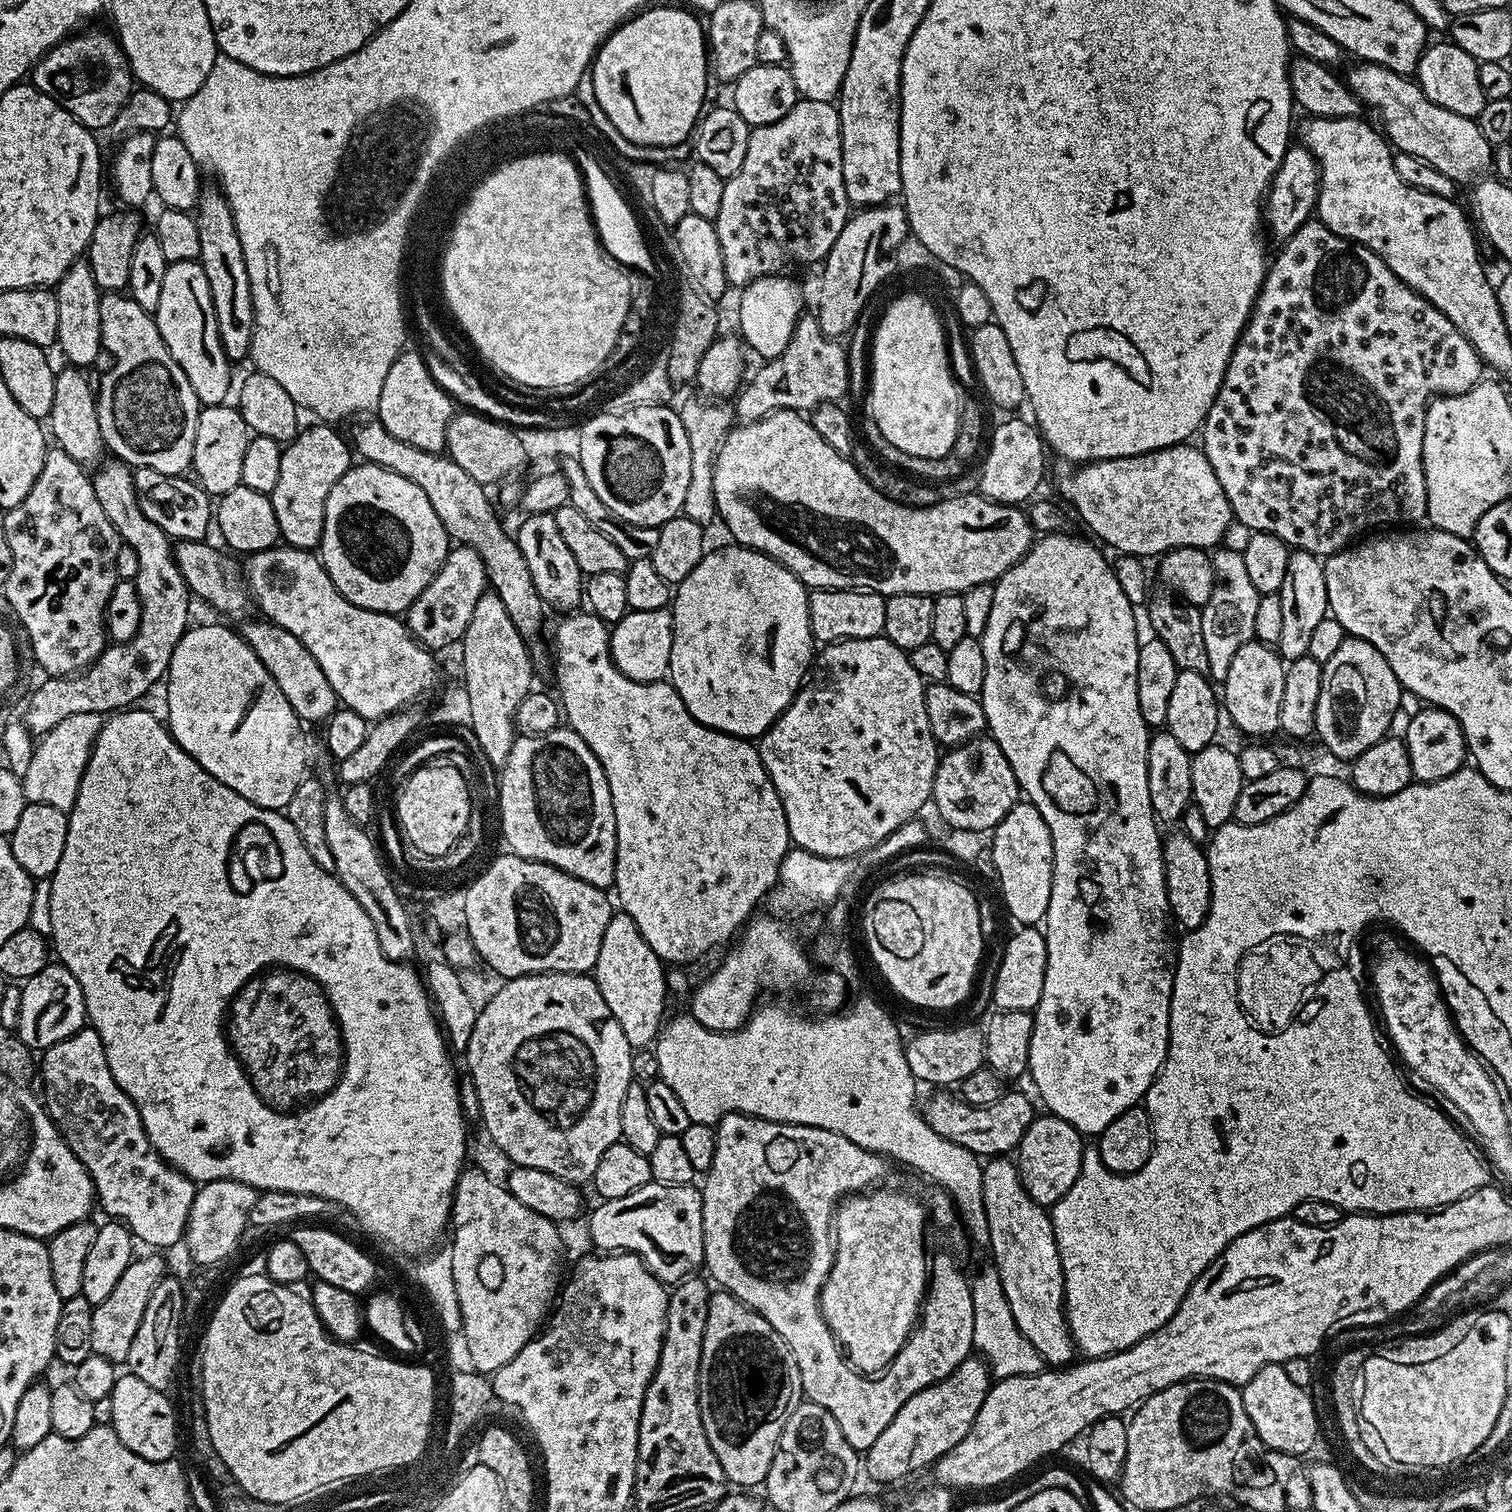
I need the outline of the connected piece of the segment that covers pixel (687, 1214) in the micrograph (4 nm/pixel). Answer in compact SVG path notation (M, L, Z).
M653 1182L634 1190L634 1194L626 1194L626 1198L600 1200L588 1220L588 1236L605 1253L633 1252L665 1286L675 1286L704 1264L703 1201L701 1189L692 1184L670 1186Z

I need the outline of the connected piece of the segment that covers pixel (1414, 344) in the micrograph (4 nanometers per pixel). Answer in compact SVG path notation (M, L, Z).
M1319 219L1307 220L1289 240L1283 241L1279 247L1280 253L1274 256L1269 265L1268 273L1264 276L1264 284L1260 288L1260 293L1256 299L1256 307L1252 309L1252 317L1248 320L1248 327L1245 328L1239 342L1236 343L1236 349L1228 363L1222 386L1218 390L1218 394L1214 398L1214 402L1204 419L1202 425L1202 436L1204 432L1202 450L1208 455L1210 466L1214 466L1214 474L1218 474L1218 482L1222 482L1222 490L1232 507L1232 515L1239 523L1252 529L1253 532L1265 532L1266 534L1274 534L1278 538L1282 538L1289 549L1309 552L1315 556L1327 558L1336 552L1341 552L1343 548L1349 547L1357 538L1363 537L1365 535L1363 532L1367 528L1380 528L1383 524L1416 526L1419 525L1416 524L1419 520L1423 521L1427 517L1428 495L1426 494L1426 478L1424 477L1424 463L1422 462L1422 438L1424 437L1424 423L1426 422L1428 405L1437 396L1457 396L1466 390L1470 390L1475 384L1481 383L1480 368L1482 369L1482 361L1474 350L1474 346L1470 346L1470 342L1466 342L1466 338L1458 330L1458 326L1454 326L1454 322L1450 322L1450 318L1446 318L1446 314L1442 314L1442 310L1435 308L1429 300L1422 298L1413 288L1403 284L1394 274L1394 270L1390 270L1390 266L1386 266L1386 262L1382 262L1382 258L1378 258L1378 254L1374 254L1366 246L1347 240L1345 236L1334 234L1325 224L1321 224Z

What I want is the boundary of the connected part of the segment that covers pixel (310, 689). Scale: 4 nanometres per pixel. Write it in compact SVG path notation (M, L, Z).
M267 618L259 619L248 620L244 628L242 627L242 635L250 650L254 650L262 666L270 670L274 682L278 682L278 690L286 694L286 702L290 702L293 710L300 715L301 721L309 725L310 723L319 725L327 721L328 717L336 711L338 701L330 682L326 682L326 674L322 674L322 666L314 662L314 654L310 654L310 650L306 650L306 646L302 646L302 642L298 642L298 638L290 634L290 630L273 624Z

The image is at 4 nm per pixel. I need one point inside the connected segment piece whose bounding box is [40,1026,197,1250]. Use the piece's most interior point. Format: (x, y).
(134, 1186)

